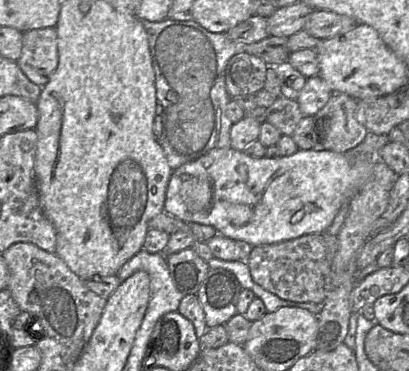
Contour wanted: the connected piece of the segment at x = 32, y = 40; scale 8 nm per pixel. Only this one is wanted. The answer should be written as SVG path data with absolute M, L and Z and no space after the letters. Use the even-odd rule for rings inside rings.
M55 26L23 32L22 52L17 64L33 83L45 86L58 65L58 59Z

